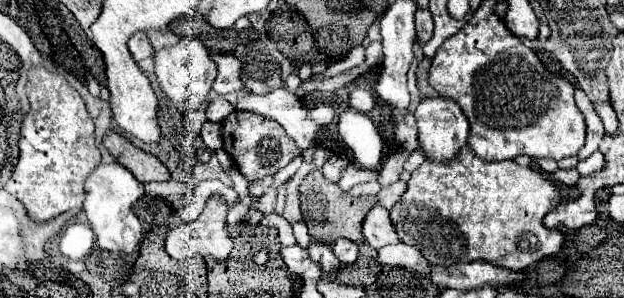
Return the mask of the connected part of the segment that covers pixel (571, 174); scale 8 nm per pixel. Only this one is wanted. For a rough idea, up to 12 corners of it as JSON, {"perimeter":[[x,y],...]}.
{"perimeter":[[577,169],[555,171],[555,179],[565,185],[575,185],[579,181]]}

